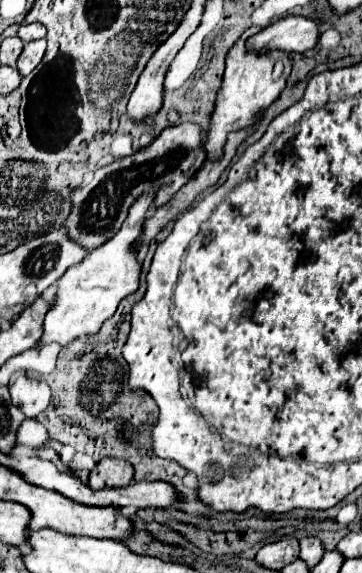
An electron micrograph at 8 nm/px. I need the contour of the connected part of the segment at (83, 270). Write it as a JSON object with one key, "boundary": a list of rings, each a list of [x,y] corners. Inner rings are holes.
{"boundary":[[[152,191],[138,197],[138,201],[134,201],[134,205],[130,207],[126,221],[122,223],[122,229],[110,241],[106,241],[102,247],[90,251],[82,259],[80,265],[70,267],[58,279],[52,309],[48,309],[46,319],[44,319],[44,335],[42,335],[40,343],[68,345],[70,341],[74,341],[78,337],[98,333],[102,323],[116,313],[120,301],[138,289],[140,263],[136,259],[136,253],[132,253],[130,247],[140,237],[140,229],[146,219],[146,213],[152,205],[152,199],[154,199]]]}

